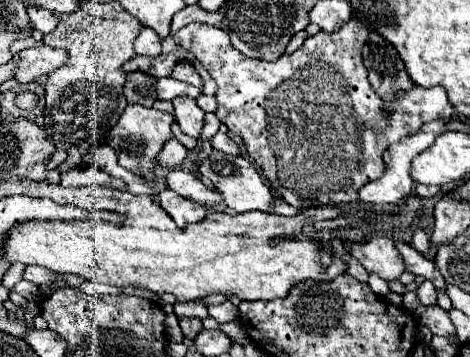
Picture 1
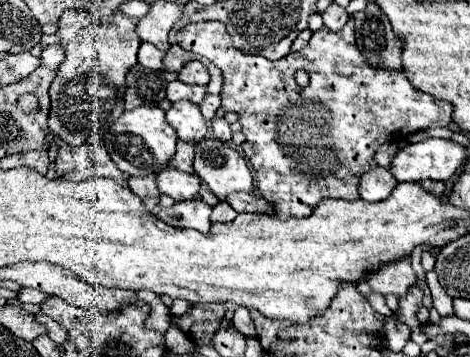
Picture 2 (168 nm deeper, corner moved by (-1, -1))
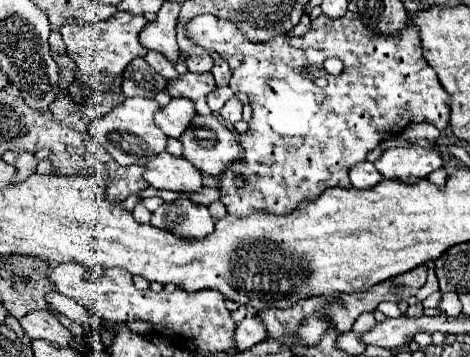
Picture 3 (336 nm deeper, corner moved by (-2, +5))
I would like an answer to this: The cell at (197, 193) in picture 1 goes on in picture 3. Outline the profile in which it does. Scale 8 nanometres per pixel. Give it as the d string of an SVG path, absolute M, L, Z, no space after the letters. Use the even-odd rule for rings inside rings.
M168 151L158 153L144 165L144 179L154 189L168 191L200 191L202 173L184 157L174 157Z

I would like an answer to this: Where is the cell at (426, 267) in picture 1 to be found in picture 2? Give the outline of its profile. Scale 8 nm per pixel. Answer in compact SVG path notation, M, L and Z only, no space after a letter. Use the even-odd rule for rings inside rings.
M427 271L427 285L431 289L431 297L433 297L433 307L439 311L439 315L453 315L453 305L451 305L451 297L443 291L443 287L437 281L435 271Z

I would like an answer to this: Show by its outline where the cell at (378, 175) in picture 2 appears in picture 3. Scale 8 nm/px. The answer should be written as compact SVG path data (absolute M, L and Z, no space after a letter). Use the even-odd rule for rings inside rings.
M364 161L350 169L350 181L356 189L370 189L372 185L380 183L382 177L380 177L380 173L376 173L376 167L372 163Z

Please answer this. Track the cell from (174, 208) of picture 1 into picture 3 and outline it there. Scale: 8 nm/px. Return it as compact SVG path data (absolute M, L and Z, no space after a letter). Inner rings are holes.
M176 199L174 203L162 203L152 213L152 227L170 231L186 241L198 241L214 231L214 221L204 205L196 205L188 199Z

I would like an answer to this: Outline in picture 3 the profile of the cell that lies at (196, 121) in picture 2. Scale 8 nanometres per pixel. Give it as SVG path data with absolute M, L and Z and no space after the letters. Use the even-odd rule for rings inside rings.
M172 99L166 107L162 107L154 115L154 123L168 135L168 137L180 137L184 129L188 129L188 121L196 115L192 101L184 99Z

